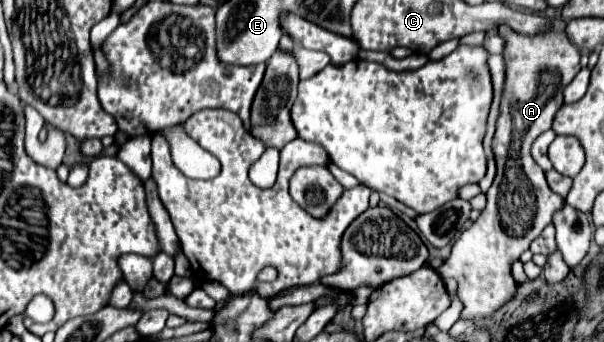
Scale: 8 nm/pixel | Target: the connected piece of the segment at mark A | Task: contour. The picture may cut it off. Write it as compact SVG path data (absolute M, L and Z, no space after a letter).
M549 19L541 35L523 35L502 24L498 32L505 39L507 79L501 99L501 115L493 139L497 177L487 191L487 207L479 219L465 229L453 243L449 259L437 269L443 279L455 277L463 311L459 319L473 323L489 319L505 307L517 293L511 265L529 249L531 241L551 223L555 211L563 209L565 199L547 185L543 169L531 157L533 139L551 129L553 117L563 105L563 87L579 73L579 49L565 35L563 19Z

